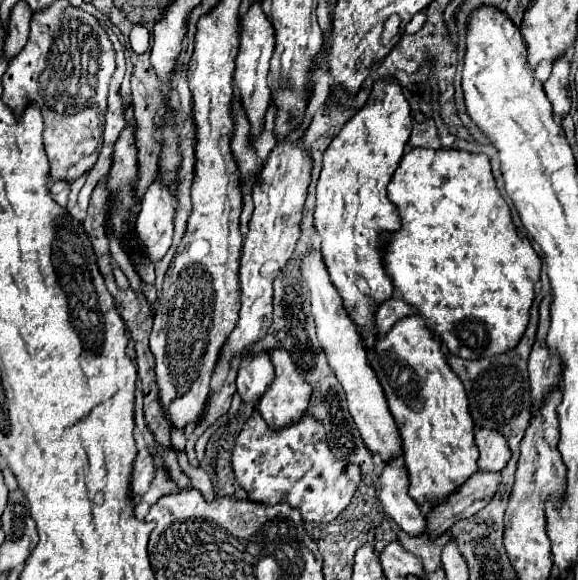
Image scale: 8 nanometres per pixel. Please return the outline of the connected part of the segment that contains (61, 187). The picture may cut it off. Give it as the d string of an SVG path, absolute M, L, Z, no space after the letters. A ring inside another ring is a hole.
M53 181L51 183L51 193L53 193L53 199L59 203L59 205L67 205L67 197L69 197L69 191L71 191L71 185L67 181Z

